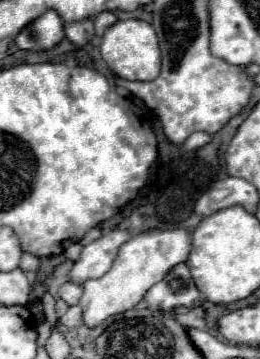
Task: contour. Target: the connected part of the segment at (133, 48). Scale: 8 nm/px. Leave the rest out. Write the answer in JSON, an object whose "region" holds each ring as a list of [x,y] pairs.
{"region":[[[141,19],[113,23],[101,39],[101,57],[117,77],[129,81],[153,81],[161,71],[161,51],[155,29]]]}

